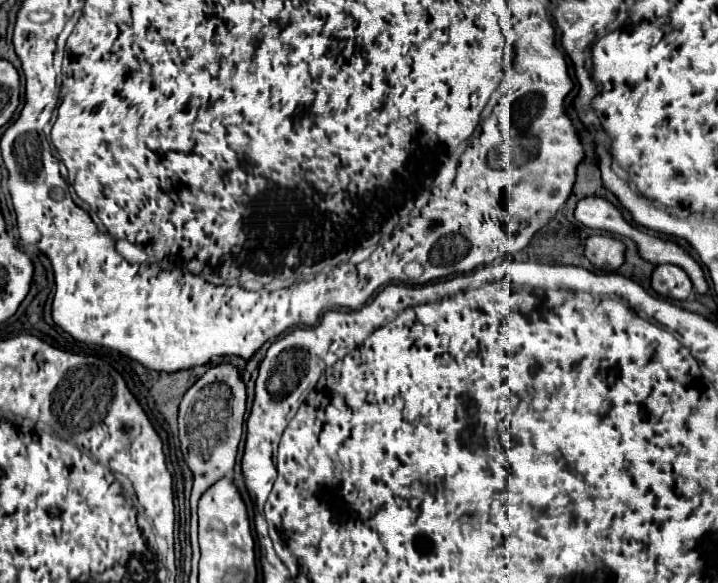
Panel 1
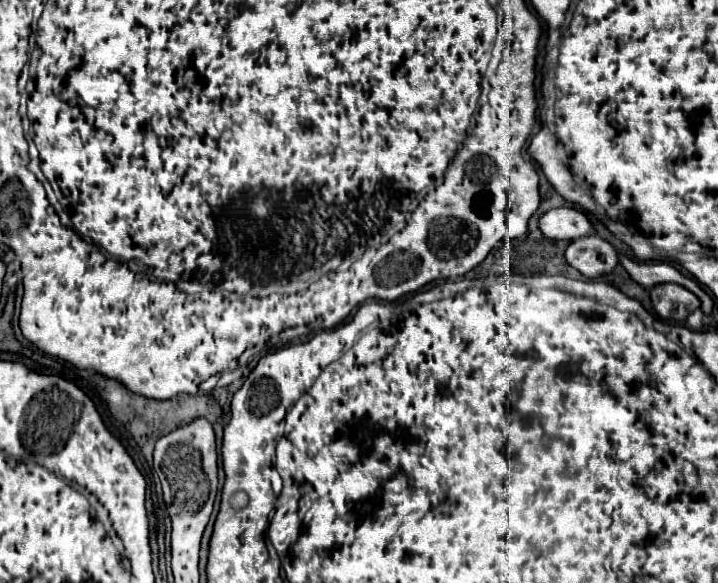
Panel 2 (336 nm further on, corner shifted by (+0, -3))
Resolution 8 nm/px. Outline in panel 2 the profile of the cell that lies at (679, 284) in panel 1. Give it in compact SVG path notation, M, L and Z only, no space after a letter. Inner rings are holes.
M661 284L651 290L653 310L661 320L685 322L687 316L699 308L699 300L687 288L677 284Z

